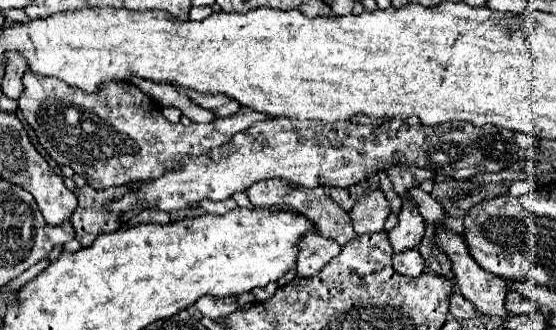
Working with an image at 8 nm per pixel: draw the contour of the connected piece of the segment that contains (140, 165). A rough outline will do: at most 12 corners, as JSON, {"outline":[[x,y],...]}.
{"outline":[[27,71],[19,111],[93,189],[159,177],[263,113],[169,123],[133,83]]}

